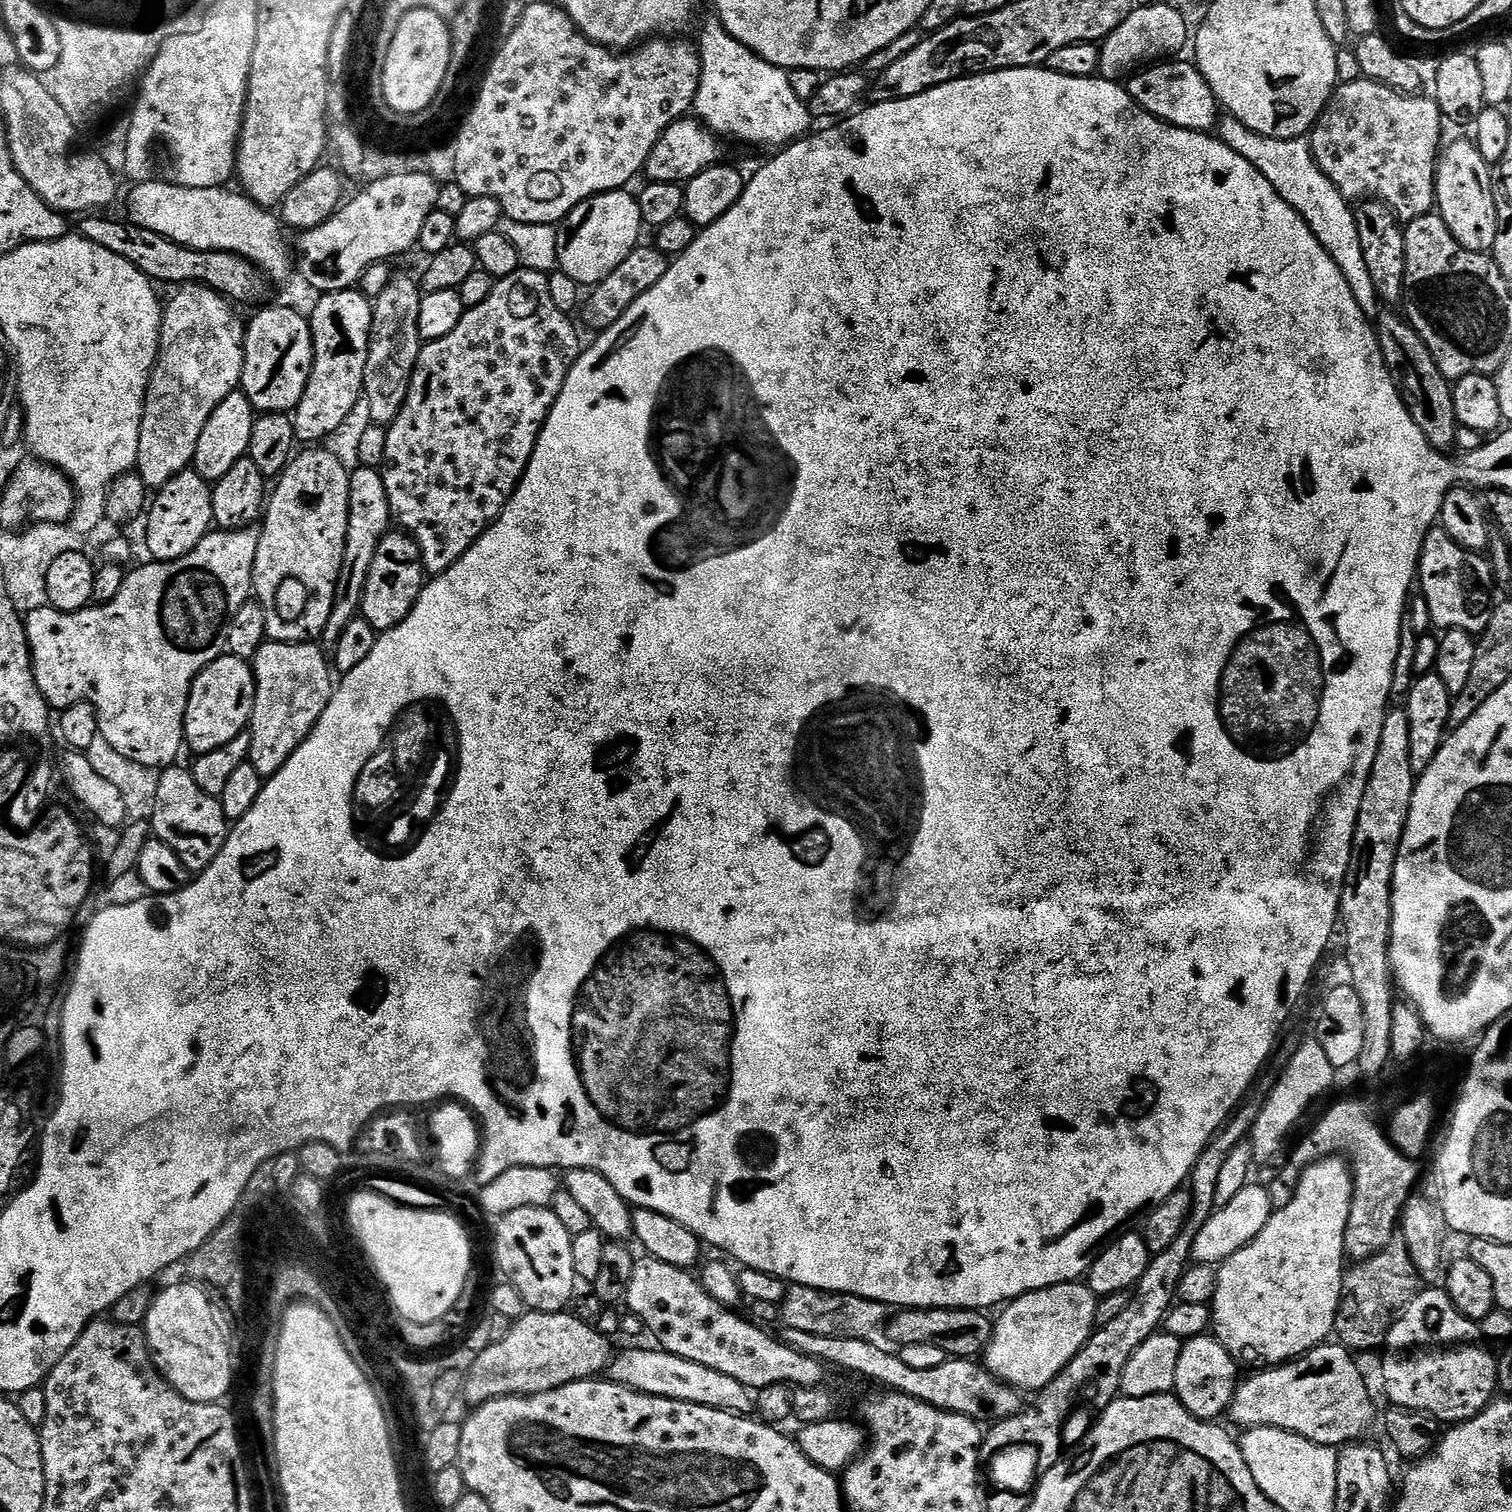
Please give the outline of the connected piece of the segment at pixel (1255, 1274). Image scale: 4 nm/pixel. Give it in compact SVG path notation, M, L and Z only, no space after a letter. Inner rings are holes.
M1321 1158L1304 1169L1296 1196L1288 1206L1273 1211L1262 1234L1219 1265L1212 1295L1211 1335L1215 1336L1237 1365L1257 1364L1257 1369L1275 1368L1325 1343L1336 1331L1336 1315L1344 1293L1344 1231L1352 1205L1352 1176L1347 1159Z

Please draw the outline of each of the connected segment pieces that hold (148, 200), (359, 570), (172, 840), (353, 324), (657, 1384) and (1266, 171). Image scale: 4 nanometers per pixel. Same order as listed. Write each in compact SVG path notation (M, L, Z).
M155 178L150 181L146 181L144 183L140 183L137 185L133 185L131 187L132 192L128 196L128 216L127 219L129 223L138 225L143 229L151 230L158 234L160 237L166 237L167 240L178 243L178 245L182 246L186 249L194 249L194 250L202 250L203 252L233 252L236 255L240 255L246 260L249 260L253 263L253 265L263 274L268 274L269 278L278 283L282 284L289 280L292 272L294 274L294 258L290 256L290 252L288 250L288 246L284 240L284 236L282 234L282 230L284 231L283 225L279 220L279 217L267 208L261 207L260 204L254 203L252 199L248 196L240 193L239 191L232 192L230 188L227 187L214 187L214 188L190 188L184 187L178 183L168 180L168 182L164 182L161 178Z
M361 467L350 474L350 510L348 511L346 551L343 554L338 586L335 588L330 622L326 624L322 637L323 643L328 646L334 646L341 636L342 630L359 615L366 578L369 576L370 564L374 560L374 553L378 548L376 541L376 480L382 476L383 473L379 469Z
M169 766L160 773L158 794L154 799L151 823L151 835L166 842L170 850L178 856L190 874L199 874L218 858L218 850L226 842L230 831L230 822L222 810L217 797L206 794L198 782L194 782L187 767Z
M360 290L325 292L318 302L312 318L312 373L306 382L306 394L298 402L292 421L296 427L296 439L301 445L312 446L327 441L338 426L349 417L364 391L363 372L366 370L368 336L371 334L373 301Z
M632 1348L621 1356L619 1353L610 1365L612 1383L621 1384L644 1396L661 1396L698 1406L710 1406L714 1410L734 1412L738 1416L748 1416L751 1408L753 1411L753 1393L742 1382L738 1382L738 1378L730 1378L730 1374L718 1374L718 1370L710 1370L710 1366L698 1366L698 1362L678 1358L663 1350L655 1351Z
M1226 116L1223 117L1216 127L1217 137L1224 144L1230 146L1235 153L1241 154L1242 158L1278 190L1280 197L1287 202L1294 211L1310 226L1314 238L1322 242L1326 254L1338 262L1338 270L1342 270L1342 278L1350 282L1350 290L1354 290L1354 298L1358 298L1358 306L1370 318L1377 315L1382 301L1376 294L1374 278L1370 278L1370 269L1366 266L1366 257L1362 250L1362 238L1358 238L1358 222L1353 205L1322 174L1318 162L1313 157L1312 143L1309 137L1298 139L1276 139L1268 135L1260 135L1256 131L1250 130L1244 123L1237 119Z

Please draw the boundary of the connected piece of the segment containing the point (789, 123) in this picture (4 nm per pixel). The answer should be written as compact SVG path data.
M711 19L705 22L704 29L700 32L700 40L698 39L700 85L694 101L695 119L725 141L737 140L740 144L753 144L756 148L780 150L809 135L811 128L808 127L814 123L814 117L807 103L798 98L798 94L794 94L788 72L766 62L758 54L751 52L745 44L735 40L719 19Z

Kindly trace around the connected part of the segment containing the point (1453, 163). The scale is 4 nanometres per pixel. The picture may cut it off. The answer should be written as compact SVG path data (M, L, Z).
M1471 139L1456 140L1441 151L1436 165L1435 207L1446 222L1450 234L1454 234L1456 241L1466 246L1466 250L1491 253L1498 238L1494 172Z

